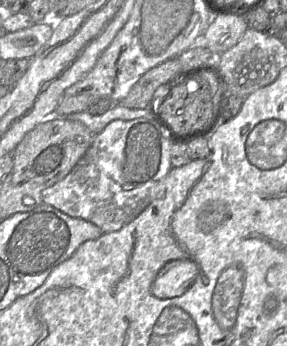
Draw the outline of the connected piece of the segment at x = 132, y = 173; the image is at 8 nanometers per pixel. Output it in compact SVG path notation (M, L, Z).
M138 118L129 121L112 121L101 133L95 136L91 147L87 150L85 155L81 158L81 160L74 167L74 169L63 180L43 190L43 203L51 205L71 217L89 221L94 225L98 226L103 231L103 233L118 231L123 226L132 221L135 217L137 217L154 199L157 198L158 184L160 180L165 180L166 175L172 168L170 163L170 149L171 143L162 136L160 128L151 118Z

